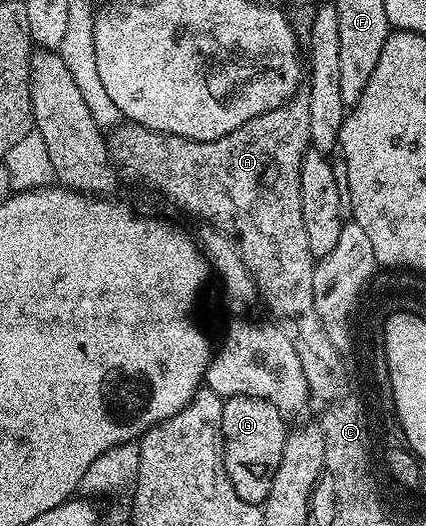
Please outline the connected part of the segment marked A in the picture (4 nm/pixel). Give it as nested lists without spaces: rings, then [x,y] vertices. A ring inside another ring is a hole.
[[[306,92],[296,93],[285,104],[273,108],[273,112],[265,112],[249,120],[241,124],[241,128],[233,128],[233,132],[229,132],[229,136],[221,136],[221,140],[189,140],[185,136],[162,134],[134,124],[119,124],[109,134],[111,160],[126,181],[128,178],[131,182],[144,182],[160,190],[185,213],[200,218],[207,222],[203,224],[234,239],[239,254],[255,278],[258,297],[271,313],[268,314],[270,321],[281,328],[289,344],[293,344],[312,395],[323,402],[335,394],[345,362],[344,355],[321,328],[313,296],[313,272],[317,260],[309,248],[309,236],[305,236],[301,204],[301,160],[310,146],[309,96]]]

